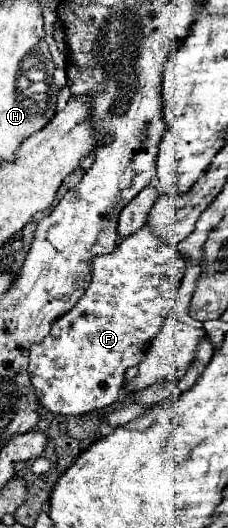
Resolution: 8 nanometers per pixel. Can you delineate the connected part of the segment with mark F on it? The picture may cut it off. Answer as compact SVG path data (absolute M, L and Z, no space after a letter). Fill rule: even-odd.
M145 223L139 231L117 241L115 251L95 255L91 261L91 283L75 307L51 323L49 335L29 349L29 377L39 403L55 415L83 415L103 409L119 399L125 383L125 371L139 365L145 349L161 331L163 321L173 309L173 299L183 279L183 255L161 237L156 237Z

